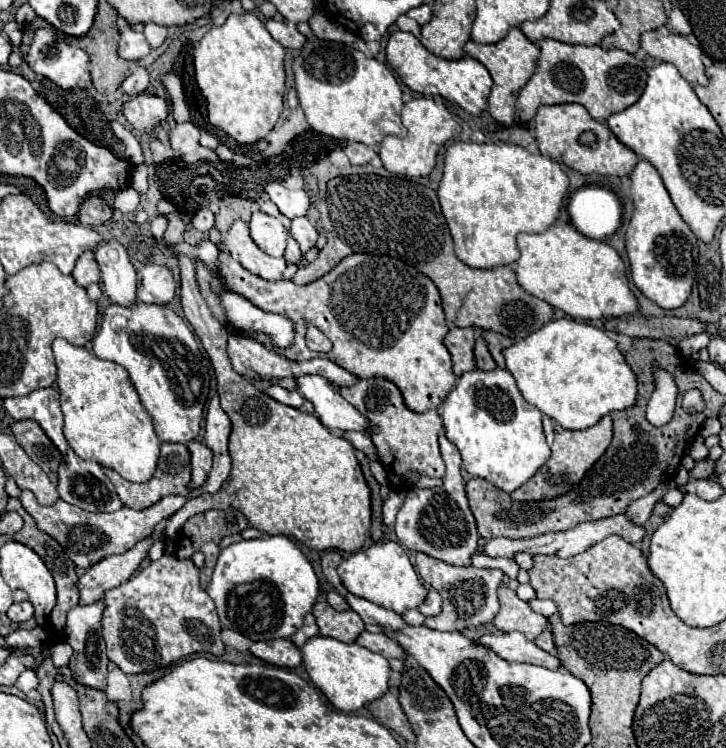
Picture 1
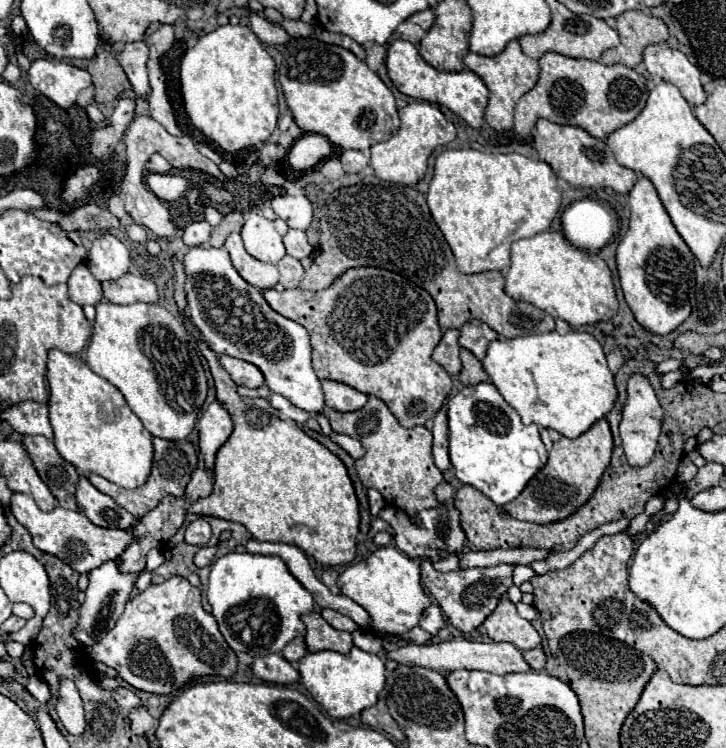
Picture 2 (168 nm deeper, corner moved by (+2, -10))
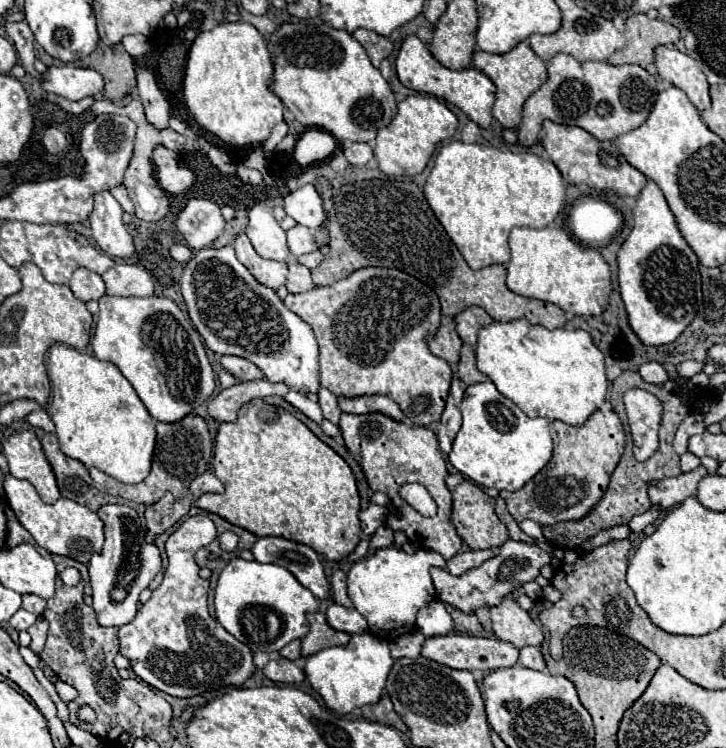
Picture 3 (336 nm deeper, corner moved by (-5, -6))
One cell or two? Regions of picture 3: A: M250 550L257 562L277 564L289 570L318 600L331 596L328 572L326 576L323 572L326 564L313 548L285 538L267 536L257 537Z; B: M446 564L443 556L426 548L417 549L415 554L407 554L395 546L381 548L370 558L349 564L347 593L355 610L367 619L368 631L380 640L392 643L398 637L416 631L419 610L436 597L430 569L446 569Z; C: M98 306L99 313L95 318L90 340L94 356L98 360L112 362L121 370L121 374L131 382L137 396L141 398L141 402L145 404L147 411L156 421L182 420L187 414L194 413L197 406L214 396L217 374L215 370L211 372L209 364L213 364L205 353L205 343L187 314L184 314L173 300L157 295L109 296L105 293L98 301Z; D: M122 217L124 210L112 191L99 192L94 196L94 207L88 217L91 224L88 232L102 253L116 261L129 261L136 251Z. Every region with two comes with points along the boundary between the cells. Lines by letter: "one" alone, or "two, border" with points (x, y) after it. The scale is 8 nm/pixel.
A: one
B: one
C: one
D: one

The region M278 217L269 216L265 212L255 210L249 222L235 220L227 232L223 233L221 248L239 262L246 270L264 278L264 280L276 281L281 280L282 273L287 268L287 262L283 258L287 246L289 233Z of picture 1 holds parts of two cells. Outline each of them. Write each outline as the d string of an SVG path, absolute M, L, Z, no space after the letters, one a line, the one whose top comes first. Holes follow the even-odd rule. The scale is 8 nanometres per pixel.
M255 210L249 222L250 236L260 249L273 257L283 257L289 233L278 217L269 216L265 212Z
M240 219L235 220L229 230L223 233L221 248L246 270L264 280L281 280L287 268L285 258L269 256L254 243L247 222Z

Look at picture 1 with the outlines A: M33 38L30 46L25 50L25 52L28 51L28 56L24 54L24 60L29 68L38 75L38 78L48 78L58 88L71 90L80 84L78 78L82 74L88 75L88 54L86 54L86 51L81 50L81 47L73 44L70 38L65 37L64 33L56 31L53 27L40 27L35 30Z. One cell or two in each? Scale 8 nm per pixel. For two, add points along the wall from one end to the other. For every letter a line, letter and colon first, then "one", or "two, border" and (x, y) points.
A: one

